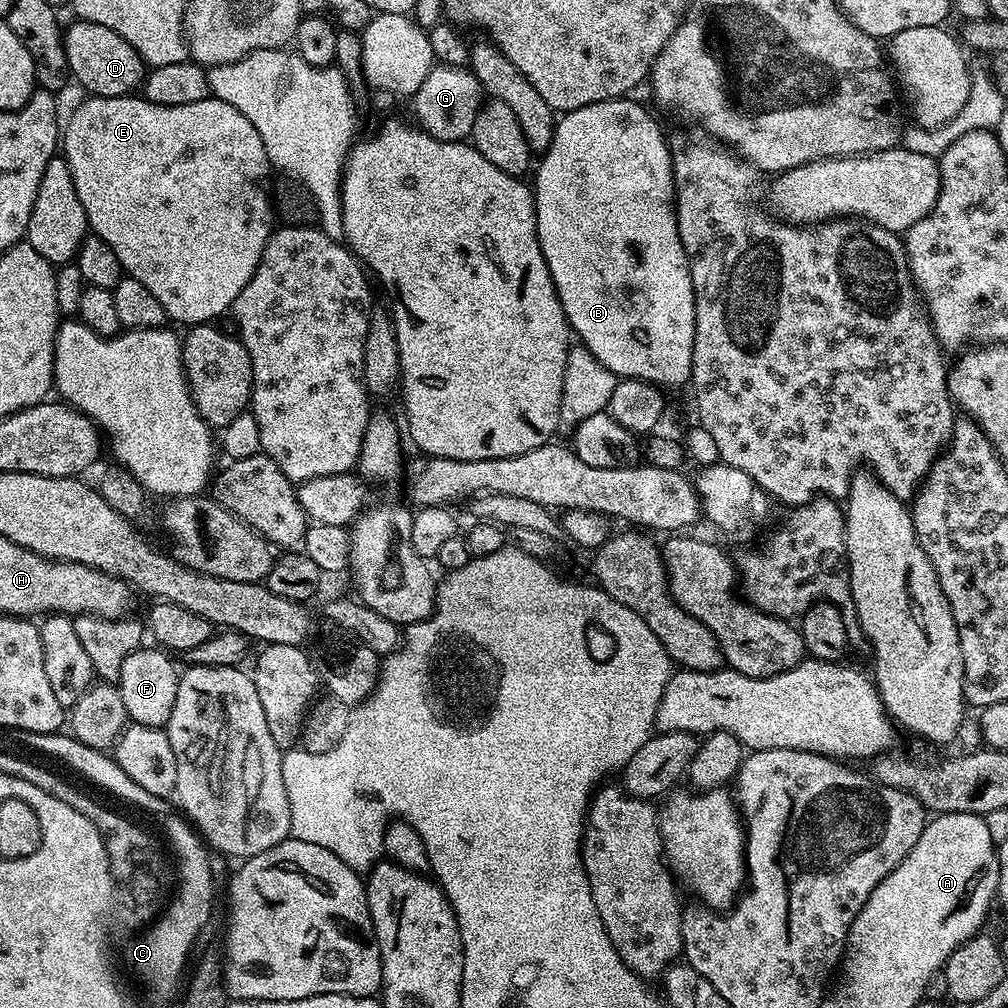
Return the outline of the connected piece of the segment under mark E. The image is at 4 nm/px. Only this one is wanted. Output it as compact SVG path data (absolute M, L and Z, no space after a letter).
M89 95L69 116L62 128L62 155L70 166L70 174L74 178L74 190L78 190L78 202L82 202L82 210L86 210L88 227L114 254L118 254L118 262L124 267L127 275L133 276L166 310L169 321L191 326L219 321L223 312L227 313L232 303L242 294L246 282L254 274L258 262L262 258L262 250L268 237L274 231L274 208L270 203L270 165L266 146L262 146L262 138L258 130L246 118L246 114L238 114L234 106L215 98L202 102L190 102L186 106L158 106L145 100L143 95L130 96L94 96Z

